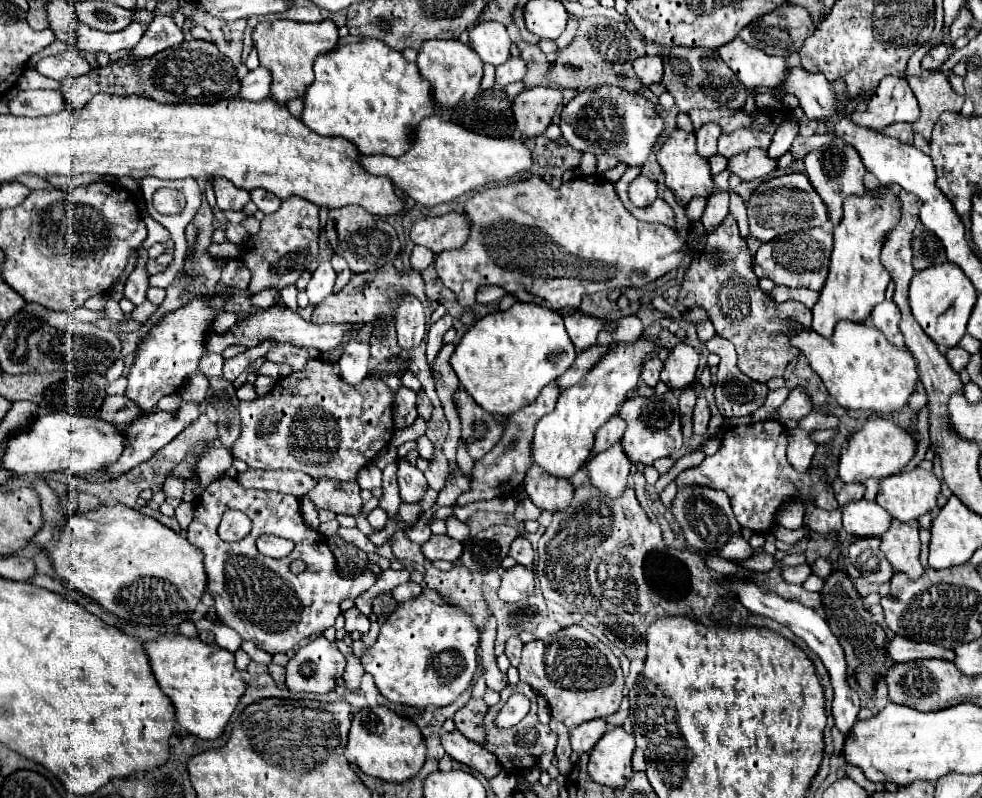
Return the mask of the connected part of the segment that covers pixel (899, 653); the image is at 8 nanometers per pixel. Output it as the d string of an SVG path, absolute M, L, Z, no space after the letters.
M895 636L887 642L887 658L891 658L891 662L909 662L909 660L919 660L919 658L953 660L955 654L953 654L953 650L945 650L935 644L913 642L913 640Z

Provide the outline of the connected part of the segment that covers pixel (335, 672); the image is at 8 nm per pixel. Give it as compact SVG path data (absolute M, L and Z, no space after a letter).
M319 636L311 644L299 648L285 670L285 686L291 692L325 694L335 688L337 678L343 674L345 656L337 650L335 642Z

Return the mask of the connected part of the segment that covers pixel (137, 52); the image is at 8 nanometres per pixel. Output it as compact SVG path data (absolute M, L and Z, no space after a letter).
M155 14L151 26L143 34L141 42L129 50L131 58L149 58L151 54L157 54L161 50L167 50L171 46L177 46L183 42L183 32L181 28L175 26L171 16L165 14Z

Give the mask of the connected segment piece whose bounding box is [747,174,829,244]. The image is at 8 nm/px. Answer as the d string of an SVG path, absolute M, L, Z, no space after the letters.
M795 174L795 182L797 182L797 188L791 190L791 192L789 190L767 192L767 194L763 194L765 198L761 198L759 206L757 204L747 204L749 228L751 228L753 238L757 238L759 242L765 244L765 242L771 242L771 238L777 238L779 234L809 230L809 228L825 226L829 222L827 206L823 206L823 200L819 198L819 194L815 194L809 178L805 174Z

